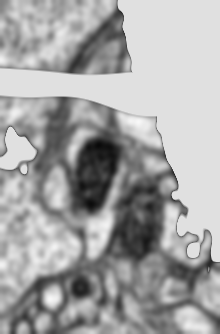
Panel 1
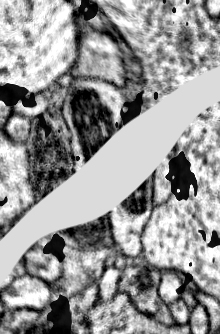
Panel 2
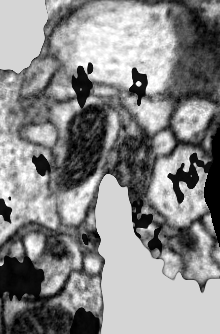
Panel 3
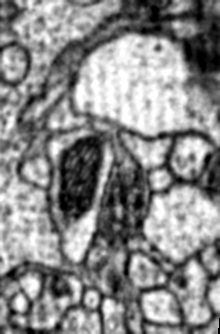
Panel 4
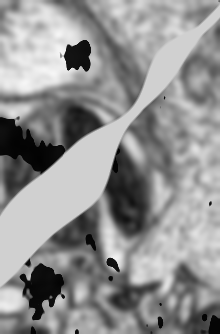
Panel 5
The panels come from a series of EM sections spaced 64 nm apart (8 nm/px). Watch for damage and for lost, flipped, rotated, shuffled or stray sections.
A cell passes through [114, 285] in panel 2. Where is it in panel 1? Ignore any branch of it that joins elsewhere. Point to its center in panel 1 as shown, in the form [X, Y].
[110, 282]

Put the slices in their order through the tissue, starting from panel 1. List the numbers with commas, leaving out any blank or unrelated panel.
1, 2, 5, 4, 3

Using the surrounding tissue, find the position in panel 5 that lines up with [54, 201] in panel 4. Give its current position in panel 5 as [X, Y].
[151, 224]

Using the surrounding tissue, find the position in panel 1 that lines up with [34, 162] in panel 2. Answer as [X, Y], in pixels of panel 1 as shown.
[153, 214]

